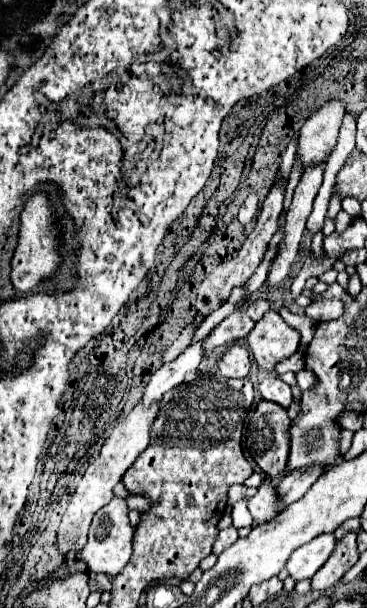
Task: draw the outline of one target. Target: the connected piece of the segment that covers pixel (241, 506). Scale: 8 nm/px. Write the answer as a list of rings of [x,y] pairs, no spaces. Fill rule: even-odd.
[[[242,498],[232,506],[232,520],[236,528],[252,524],[252,514],[248,512],[248,498]]]

